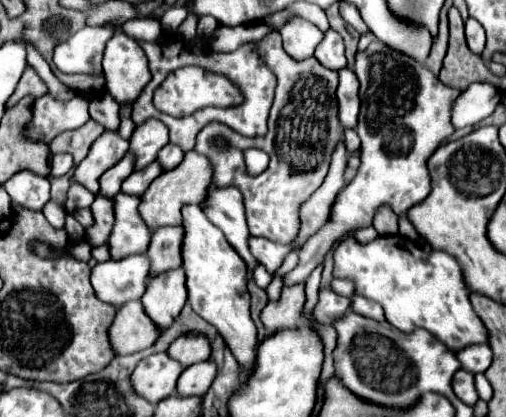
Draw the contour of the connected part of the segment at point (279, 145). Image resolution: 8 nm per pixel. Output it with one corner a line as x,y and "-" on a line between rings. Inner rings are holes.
278,31
270,33
258,43
260,55
268,67
278,77
276,97
268,117
268,133
264,137
242,137
228,127
212,123
198,133
198,143
194,151
210,157
214,163
214,185
216,187
238,187
244,195
248,227
254,237
264,237
276,243
292,243
300,229
300,205
310,199
310,195
322,185
330,155
342,141
342,127
338,121
336,87
338,73
326,71
318,59
294,61
282,49
282,39
-
216,137
226,141
226,147
216,145
-
262,149
268,153
270,163
266,171
252,177
246,171
244,151

